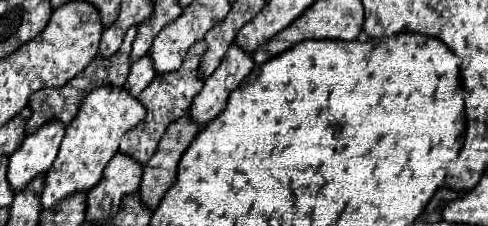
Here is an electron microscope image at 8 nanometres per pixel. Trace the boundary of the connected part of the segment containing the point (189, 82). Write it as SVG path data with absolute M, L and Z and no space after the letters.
M198 40L198 42L190 48L190 52L186 54L182 66L180 66L176 72L158 74L158 76L150 82L150 86L146 86L146 88L142 90L142 94L138 96L138 100L146 106L148 114L146 114L146 118L144 118L136 128L128 130L128 132L122 136L122 142L120 142L120 152L122 152L122 154L128 152L130 156L136 156L136 160L142 162L142 164L146 164L146 162L152 158L152 154L156 152L158 142L160 142L162 134L166 132L168 124L172 124L176 118L184 116L184 112L190 110L190 104L192 104L194 96L202 90L204 80L198 78L198 68L200 68L200 58L202 58L204 52L206 52L206 44L204 44L204 40Z

